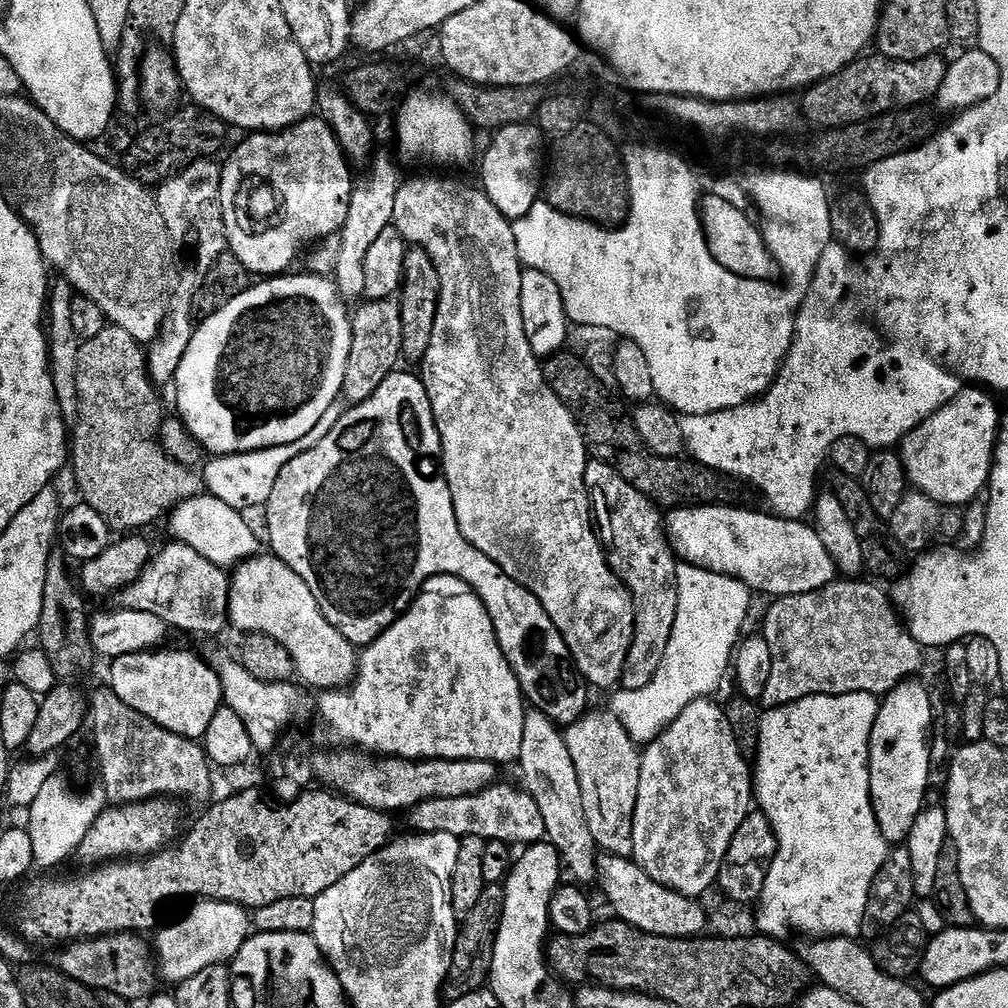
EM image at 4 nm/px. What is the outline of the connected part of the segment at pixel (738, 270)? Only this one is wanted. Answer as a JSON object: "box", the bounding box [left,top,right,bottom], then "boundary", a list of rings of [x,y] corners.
{"box":[699,198,778,282],"boundary":[[[717,198],[706,199],[699,205],[700,226],[708,252],[715,258],[718,266],[732,272],[745,282],[768,282],[777,279],[778,269],[775,260],[764,245],[763,235],[755,223],[747,220],[745,213]]]}

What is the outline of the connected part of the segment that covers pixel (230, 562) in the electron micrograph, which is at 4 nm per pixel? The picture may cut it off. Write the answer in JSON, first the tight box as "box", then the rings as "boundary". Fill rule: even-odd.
{"box":[166,494,257,570],"boundary":[[[201,494],[172,509],[166,525],[172,531],[171,539],[197,551],[202,558],[209,560],[217,567],[228,570],[233,566],[252,559],[257,555],[256,536],[252,528],[240,517],[235,508],[226,506],[218,497]]]}

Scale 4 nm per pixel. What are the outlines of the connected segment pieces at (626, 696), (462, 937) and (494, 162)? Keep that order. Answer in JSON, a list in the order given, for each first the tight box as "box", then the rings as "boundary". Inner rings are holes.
[{"box":[611,576,754,746],"boundary":[[[716,576],[705,586],[698,600],[681,601],[674,618],[674,630],[670,634],[670,646],[666,646],[666,654],[662,658],[662,666],[658,666],[658,674],[641,692],[621,691],[620,696],[612,700],[611,715],[617,723],[628,732],[628,737],[637,745],[647,746],[653,740],[660,739],[665,728],[672,725],[696,700],[711,697],[712,691],[724,680],[724,675],[729,675],[730,665],[734,660],[734,653],[742,640],[740,631],[744,628],[744,619],[748,616],[748,607],[754,599],[753,593],[742,581],[730,576]]]},{"box":[442,882,504,1001],"boundary":[[[498,882],[497,884],[489,883],[485,885],[477,905],[465,915],[457,931],[455,948],[451,956],[451,970],[444,982],[442,994],[447,1001],[458,1001],[474,992],[481,991],[489,981],[493,964],[494,942],[497,940],[497,927],[500,925],[504,900],[503,885]]]},{"box":[482,124,542,222],"boundary":[[[512,124],[505,125],[499,132],[492,144],[489,146],[482,160],[482,190],[487,194],[495,208],[510,222],[515,222],[525,217],[536,205],[540,198],[542,182],[540,170],[538,174],[538,146],[542,141],[542,133],[534,124]]]}]

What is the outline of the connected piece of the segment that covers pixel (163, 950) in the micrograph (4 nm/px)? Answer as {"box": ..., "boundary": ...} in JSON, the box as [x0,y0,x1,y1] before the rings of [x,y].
{"box":[155,900,250,986],"boundary":[[[216,900],[197,901],[186,919],[168,927],[162,931],[155,944],[156,964],[161,977],[164,976],[172,983],[172,986],[185,984],[190,978],[194,978],[194,974],[202,974],[202,970],[206,970],[212,966],[219,966],[231,963],[240,952],[246,940],[249,939],[248,924],[250,928],[250,920],[247,909],[239,904],[222,903]]]}

